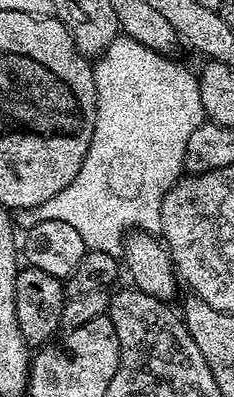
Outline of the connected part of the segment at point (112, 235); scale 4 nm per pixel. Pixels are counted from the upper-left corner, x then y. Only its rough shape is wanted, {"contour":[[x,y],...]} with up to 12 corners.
{"contour":[[123,34],[82,170],[25,225],[119,257],[205,123],[195,71]]}

